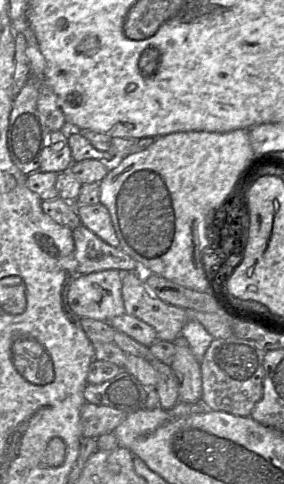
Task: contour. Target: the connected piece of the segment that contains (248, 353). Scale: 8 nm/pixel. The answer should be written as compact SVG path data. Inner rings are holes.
M234 334L227 339L214 339L200 363L202 378L201 404L213 411L227 412L241 417L250 416L256 403L263 395L265 353L266 351L258 348L253 341L240 339Z

